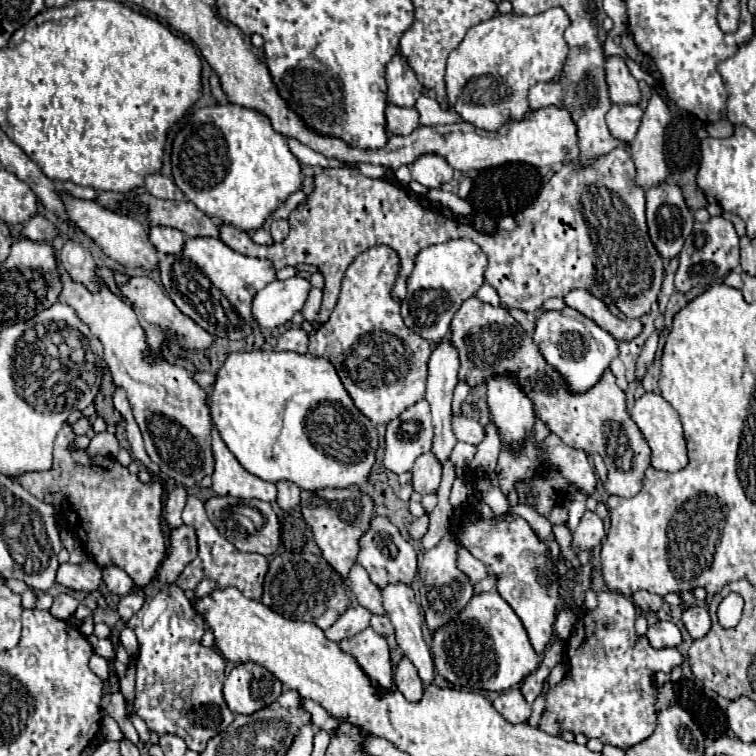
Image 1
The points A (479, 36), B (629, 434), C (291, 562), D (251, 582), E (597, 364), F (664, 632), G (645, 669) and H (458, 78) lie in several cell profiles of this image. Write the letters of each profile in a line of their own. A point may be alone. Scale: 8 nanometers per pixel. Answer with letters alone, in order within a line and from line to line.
A H
B
C
D
E
F
G

